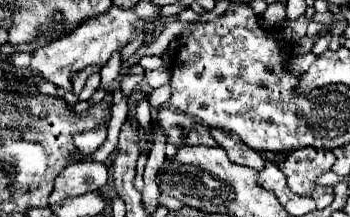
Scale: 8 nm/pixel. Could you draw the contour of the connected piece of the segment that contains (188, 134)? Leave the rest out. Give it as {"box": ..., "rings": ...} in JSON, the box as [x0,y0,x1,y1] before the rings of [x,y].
{"box":[146,108,218,148],"rings":[[[160,108],[158,110],[158,124],[150,124],[146,130],[146,140],[154,142],[156,138],[156,126],[162,128],[164,138],[168,144],[174,144],[176,148],[180,146],[218,146],[216,140],[212,138],[208,126],[200,122],[198,118],[188,118],[186,114],[180,114],[172,108]]]}

